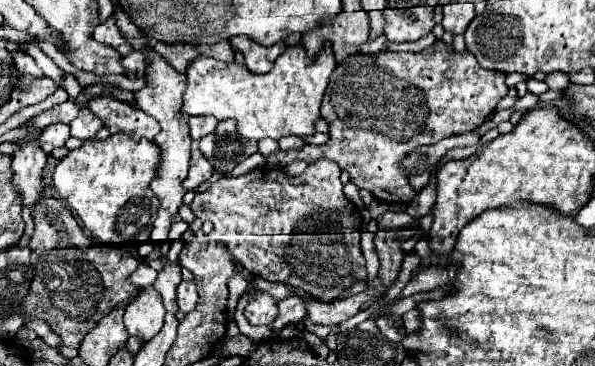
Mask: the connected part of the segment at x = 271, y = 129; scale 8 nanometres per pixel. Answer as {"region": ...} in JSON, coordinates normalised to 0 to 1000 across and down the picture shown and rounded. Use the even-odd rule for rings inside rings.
{"region":[[[548,115],[541,148],[528,158],[518,158],[504,120],[484,126],[447,202],[427,202],[410,175],[380,175],[350,153],[333,153],[313,186],[306,301],[319,317],[360,317],[366,328],[393,322],[400,333],[400,361],[424,383],[471,383],[471,372],[487,366],[521,372],[528,366],[528,333],[538,322],[538,279],[561,180],[565,158],[555,115]]]}

